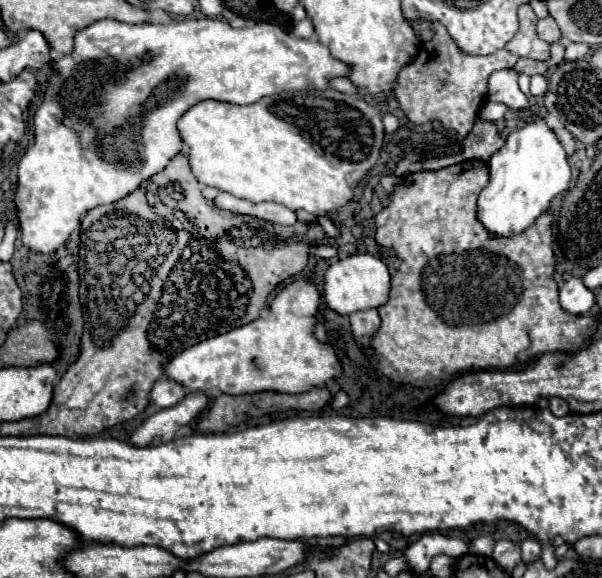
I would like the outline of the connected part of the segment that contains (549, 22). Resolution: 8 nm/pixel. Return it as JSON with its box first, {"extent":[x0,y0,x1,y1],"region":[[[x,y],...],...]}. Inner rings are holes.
{"extent":[538,17,562,43],"region":[[[546,17],[546,19],[540,19],[538,21],[538,35],[546,41],[546,43],[558,43],[562,41],[562,33],[556,25],[556,21],[552,17]]]}

